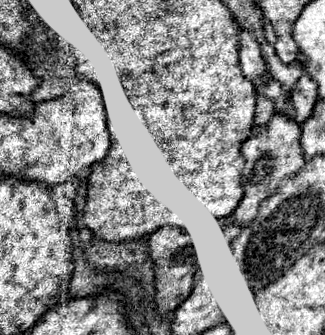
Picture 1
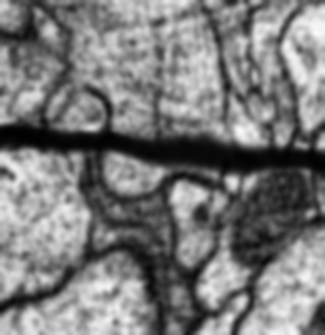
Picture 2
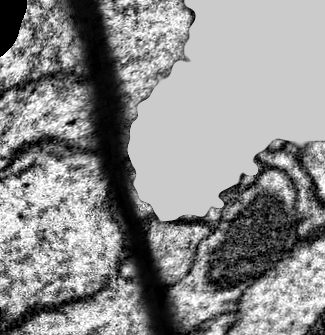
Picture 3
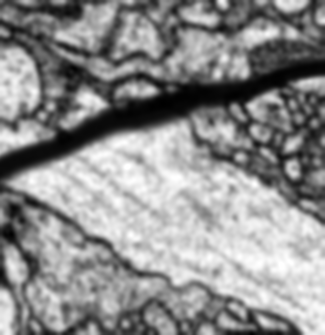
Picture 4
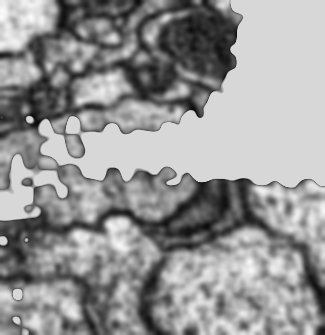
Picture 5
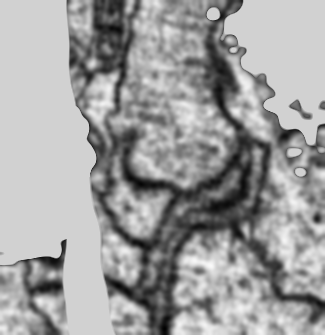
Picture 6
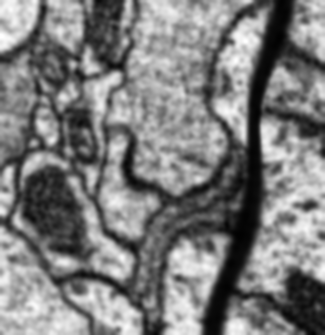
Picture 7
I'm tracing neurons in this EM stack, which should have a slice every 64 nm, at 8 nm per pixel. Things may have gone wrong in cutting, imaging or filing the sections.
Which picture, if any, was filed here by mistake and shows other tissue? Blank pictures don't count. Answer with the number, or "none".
4

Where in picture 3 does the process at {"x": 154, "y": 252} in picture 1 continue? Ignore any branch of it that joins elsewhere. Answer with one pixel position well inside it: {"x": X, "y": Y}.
{"x": 174, "y": 245}

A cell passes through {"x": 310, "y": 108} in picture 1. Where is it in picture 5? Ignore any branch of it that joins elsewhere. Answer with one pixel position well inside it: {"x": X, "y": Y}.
{"x": 76, "y": 55}

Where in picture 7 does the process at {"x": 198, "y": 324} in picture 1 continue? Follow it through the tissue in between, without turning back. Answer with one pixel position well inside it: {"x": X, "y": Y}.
{"x": 59, "y": 222}

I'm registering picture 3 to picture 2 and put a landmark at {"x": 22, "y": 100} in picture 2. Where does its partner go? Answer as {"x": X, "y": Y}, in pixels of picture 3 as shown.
{"x": 65, "y": 60}

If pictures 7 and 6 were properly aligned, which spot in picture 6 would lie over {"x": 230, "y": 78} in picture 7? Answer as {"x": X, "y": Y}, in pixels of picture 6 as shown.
{"x": 224, "y": 67}

